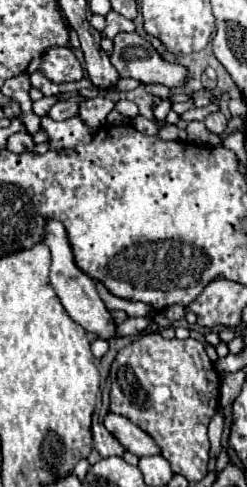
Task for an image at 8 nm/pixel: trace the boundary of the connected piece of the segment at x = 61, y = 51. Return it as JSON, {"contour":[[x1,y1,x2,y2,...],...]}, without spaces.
{"contour":[[48,47,46,51,42,51,42,55,34,59,34,63,30,63,28,73,34,73,36,69,54,83,78,81,84,75,76,55,68,47]]}

